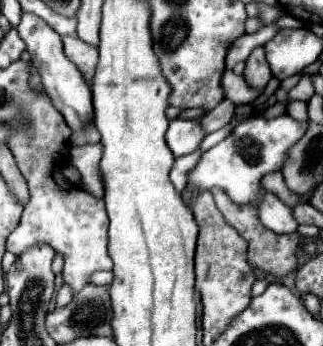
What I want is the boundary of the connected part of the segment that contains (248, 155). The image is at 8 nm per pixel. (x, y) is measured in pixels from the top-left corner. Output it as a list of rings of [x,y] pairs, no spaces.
[[[287,113],[281,117],[273,117],[273,119],[249,117],[249,119],[241,121],[241,125],[237,125],[229,137],[225,137],[213,149],[203,153],[199,159],[199,165],[189,171],[187,187],[181,193],[185,205],[191,207],[193,193],[197,193],[197,191],[209,191],[211,187],[223,187],[227,191],[227,195],[231,199],[235,197],[235,201],[239,205],[257,203],[261,223],[267,229],[271,229],[275,233],[297,231],[299,223],[293,219],[293,207],[279,201],[273,193],[265,193],[261,189],[261,177],[271,171],[281,171],[281,167],[285,165],[285,159],[289,155],[289,149],[293,147],[293,143],[297,143],[305,135],[305,131],[307,131],[307,123],[299,123]]]

